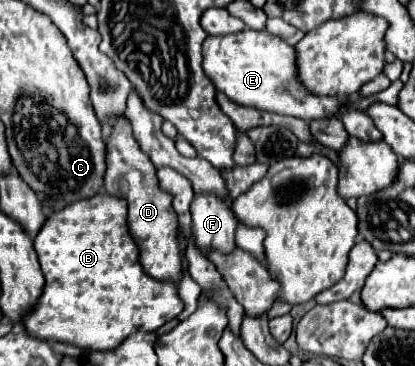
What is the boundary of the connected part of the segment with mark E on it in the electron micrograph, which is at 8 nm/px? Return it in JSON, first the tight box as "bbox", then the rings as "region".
{"bbox":[202,28,346,122],"region":[[[246,28],[246,32],[232,36],[208,36],[202,54],[204,72],[212,78],[216,90],[224,92],[240,106],[252,106],[274,114],[288,114],[306,122],[340,118],[346,106],[346,100],[336,96],[316,96],[306,90],[296,72],[296,48],[278,36],[268,34],[266,30],[256,32]]]}

